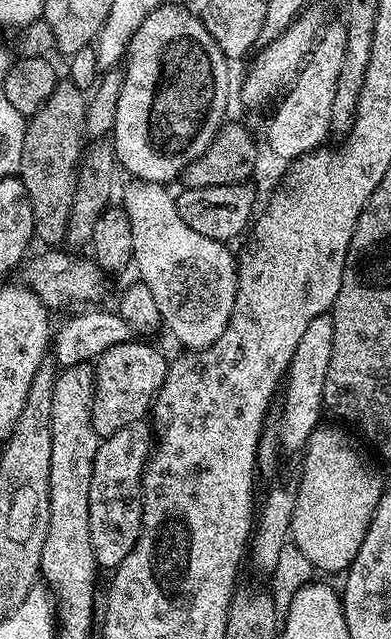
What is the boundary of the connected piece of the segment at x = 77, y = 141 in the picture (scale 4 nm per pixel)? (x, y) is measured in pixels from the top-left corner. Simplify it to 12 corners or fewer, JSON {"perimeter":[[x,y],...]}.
{"perimeter":[[57,82],[24,128],[35,238],[65,242],[89,96]]}

